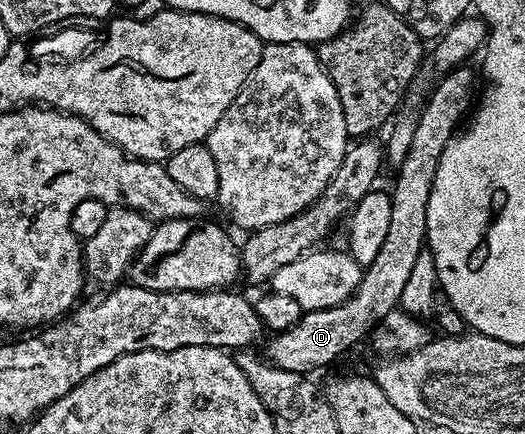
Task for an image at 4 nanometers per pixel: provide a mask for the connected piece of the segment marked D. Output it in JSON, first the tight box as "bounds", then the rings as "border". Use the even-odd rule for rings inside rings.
{"bounds":[265,64,477,374],"border":[[[467,64],[455,67],[430,87],[428,94],[431,95],[423,110],[418,111],[417,129],[413,132],[409,152],[394,171],[395,187],[389,190],[393,212],[385,241],[373,264],[364,269],[363,279],[354,295],[333,308],[308,310],[293,328],[280,334],[272,333],[265,342],[266,357],[272,365],[298,374],[313,374],[313,371],[341,357],[346,350],[353,349],[362,338],[364,341],[380,320],[397,309],[413,263],[425,248],[429,196],[433,192],[433,180],[437,180],[441,152],[445,152],[445,144],[455,137],[461,123],[468,117],[477,94],[475,74],[469,67]]]}

